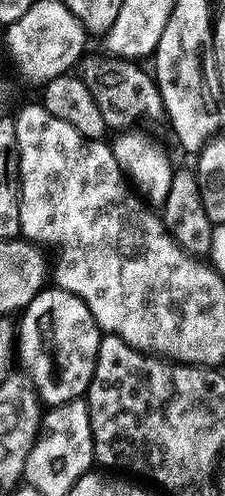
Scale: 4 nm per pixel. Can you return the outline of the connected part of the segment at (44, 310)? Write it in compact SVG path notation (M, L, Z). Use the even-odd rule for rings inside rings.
M48 285L30 300L19 319L18 351L20 347L20 363L24 366L21 368L35 387L41 404L54 408L87 396L102 332L84 302L74 293Z

